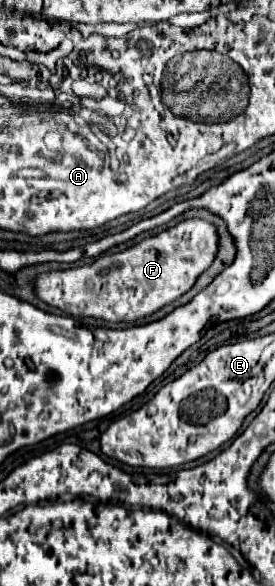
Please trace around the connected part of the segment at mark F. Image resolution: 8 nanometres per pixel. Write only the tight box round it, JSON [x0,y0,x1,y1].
[34,219,218,323]

